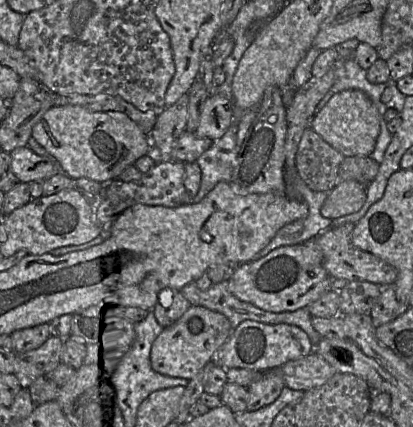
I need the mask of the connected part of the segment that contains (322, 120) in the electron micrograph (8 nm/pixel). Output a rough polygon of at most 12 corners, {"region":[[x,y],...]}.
{"region":[[360,90],[331,97],[311,128],[345,156],[370,156],[377,108]]}

